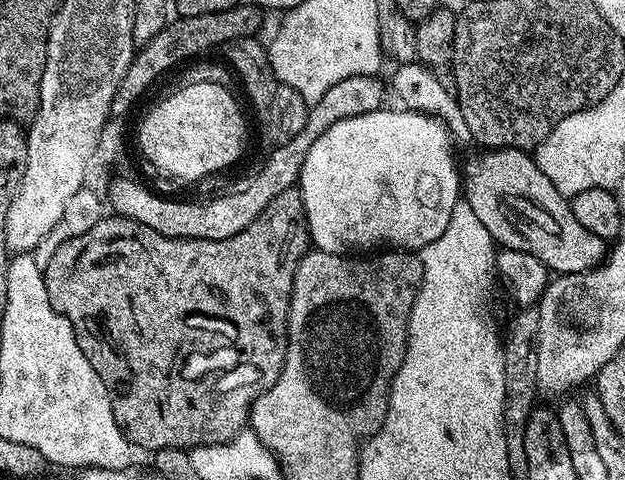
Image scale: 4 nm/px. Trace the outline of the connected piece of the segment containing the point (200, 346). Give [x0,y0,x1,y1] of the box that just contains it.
[42,188,308,451]

